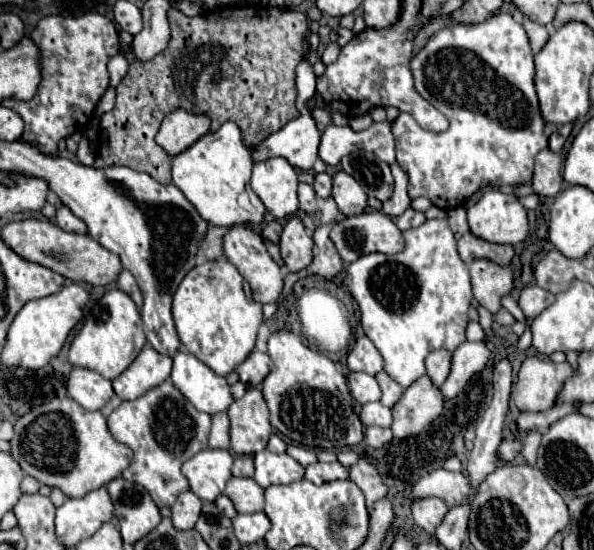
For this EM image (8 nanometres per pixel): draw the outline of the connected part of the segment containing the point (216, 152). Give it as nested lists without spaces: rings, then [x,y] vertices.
[[[226,122],[218,132],[208,132],[194,146],[172,158],[172,180],[206,222],[224,228],[234,224],[258,226],[266,208],[250,186],[252,166],[254,158],[242,142],[240,128],[234,122]]]

